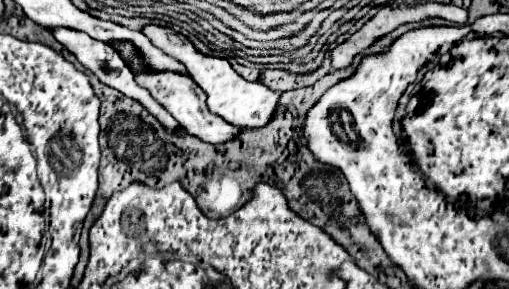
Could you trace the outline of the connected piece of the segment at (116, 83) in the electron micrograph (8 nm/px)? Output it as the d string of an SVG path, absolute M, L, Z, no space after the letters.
M52 29L52 35L54 35L70 53L74 53L76 59L78 59L86 69L90 69L104 85L114 87L114 89L118 89L122 95L126 95L126 97L136 99L138 103L142 103L142 105L160 121L160 125L162 125L168 133L180 133L178 121L172 119L170 113L168 113L160 103L154 101L154 97L148 93L148 89L140 87L140 85L134 81L132 71L130 71L128 65L122 61L122 57L116 53L116 49L112 49L110 45L106 45L106 43L102 43L102 41L94 41L94 39L88 37L86 33L80 33L80 31L74 31L74 29Z

